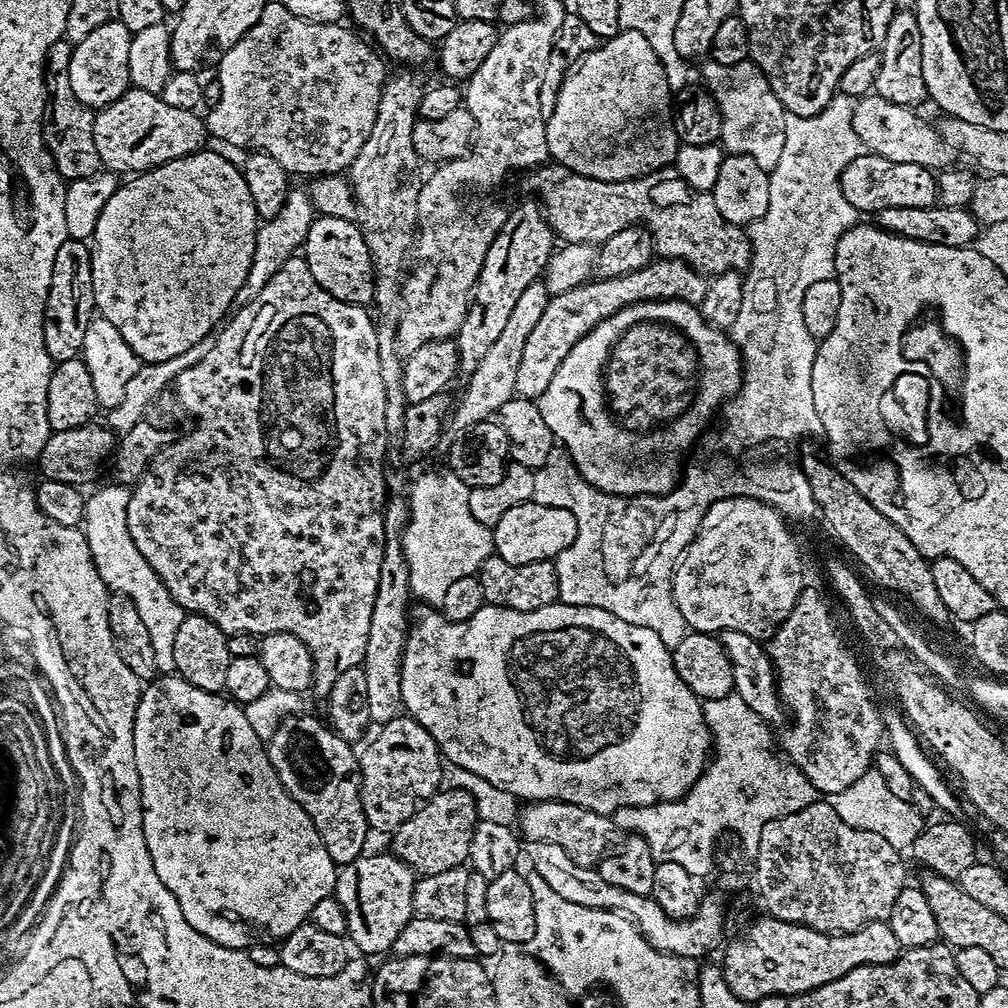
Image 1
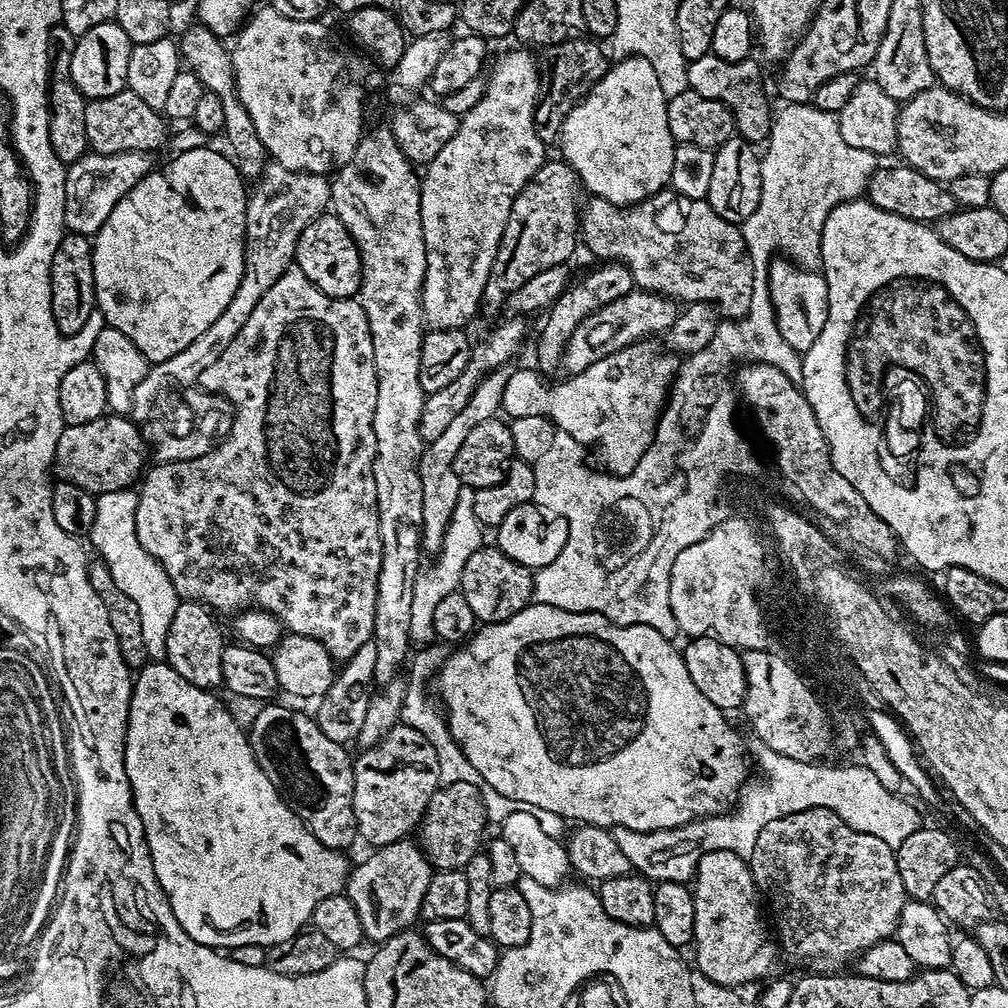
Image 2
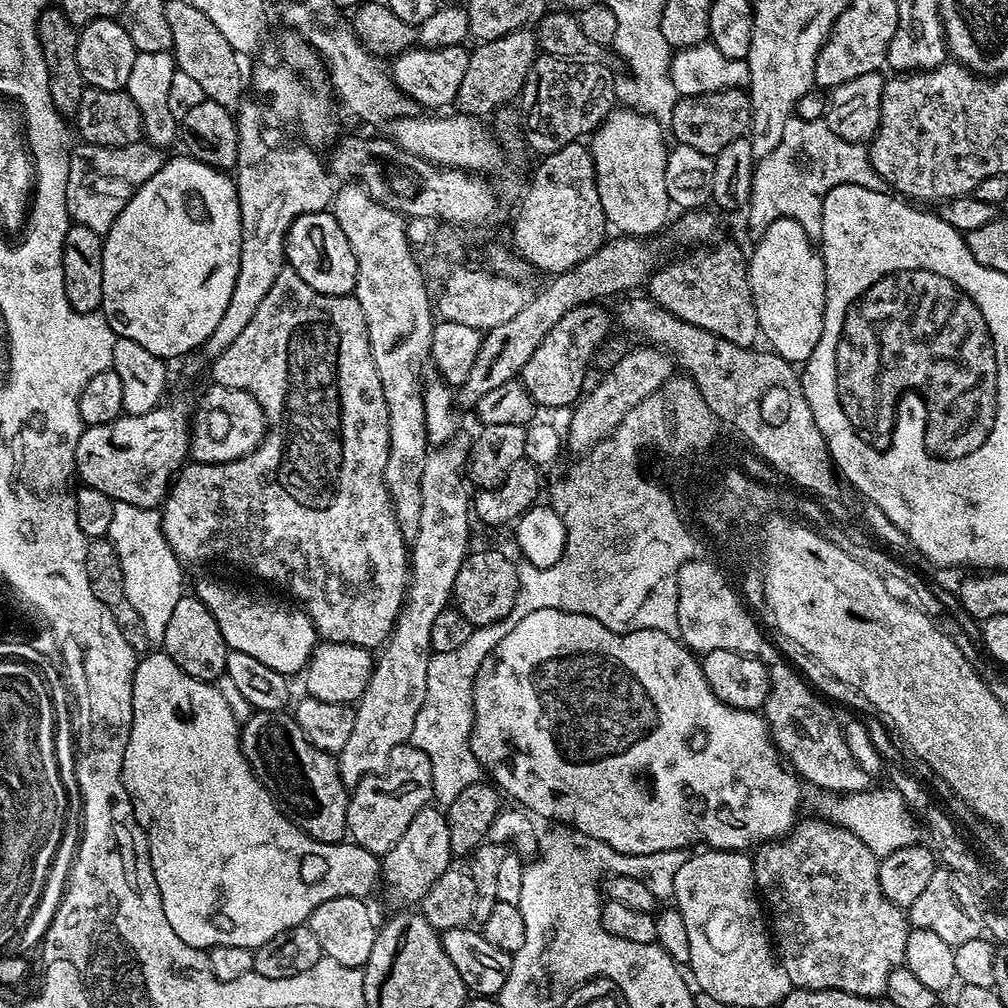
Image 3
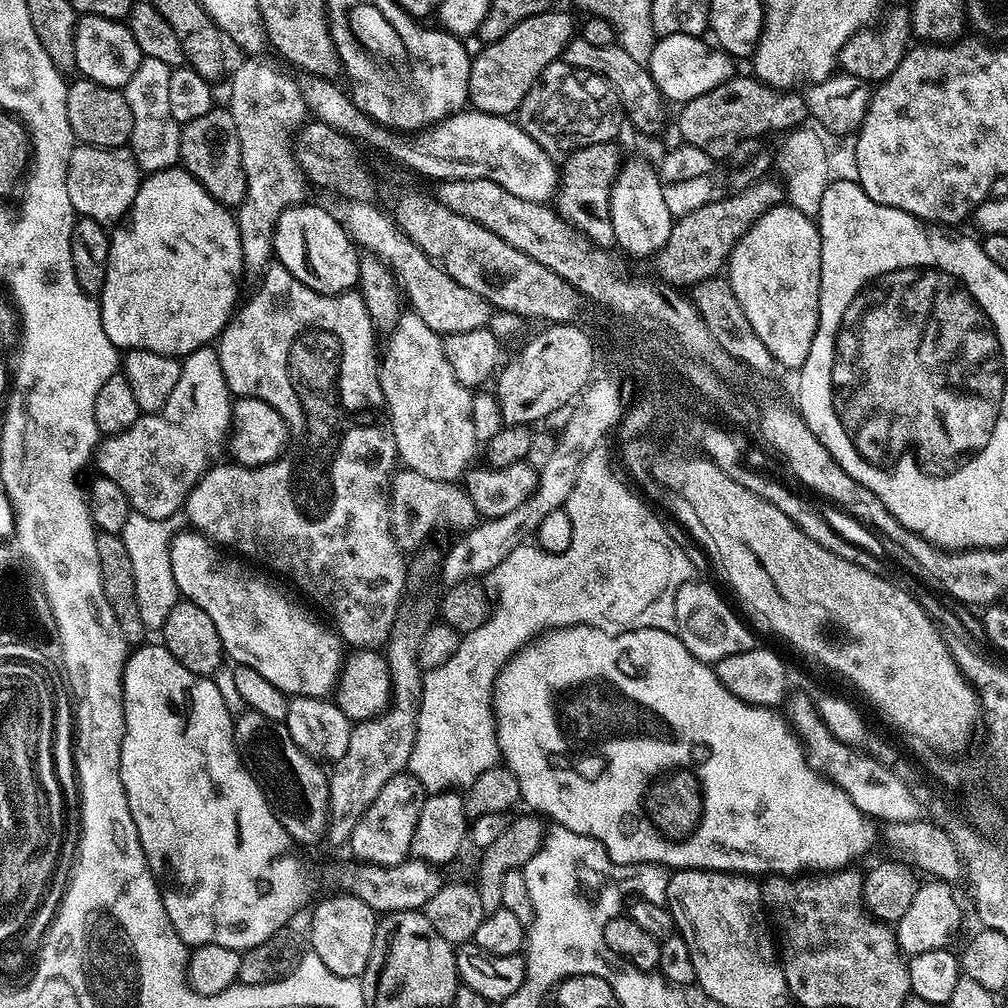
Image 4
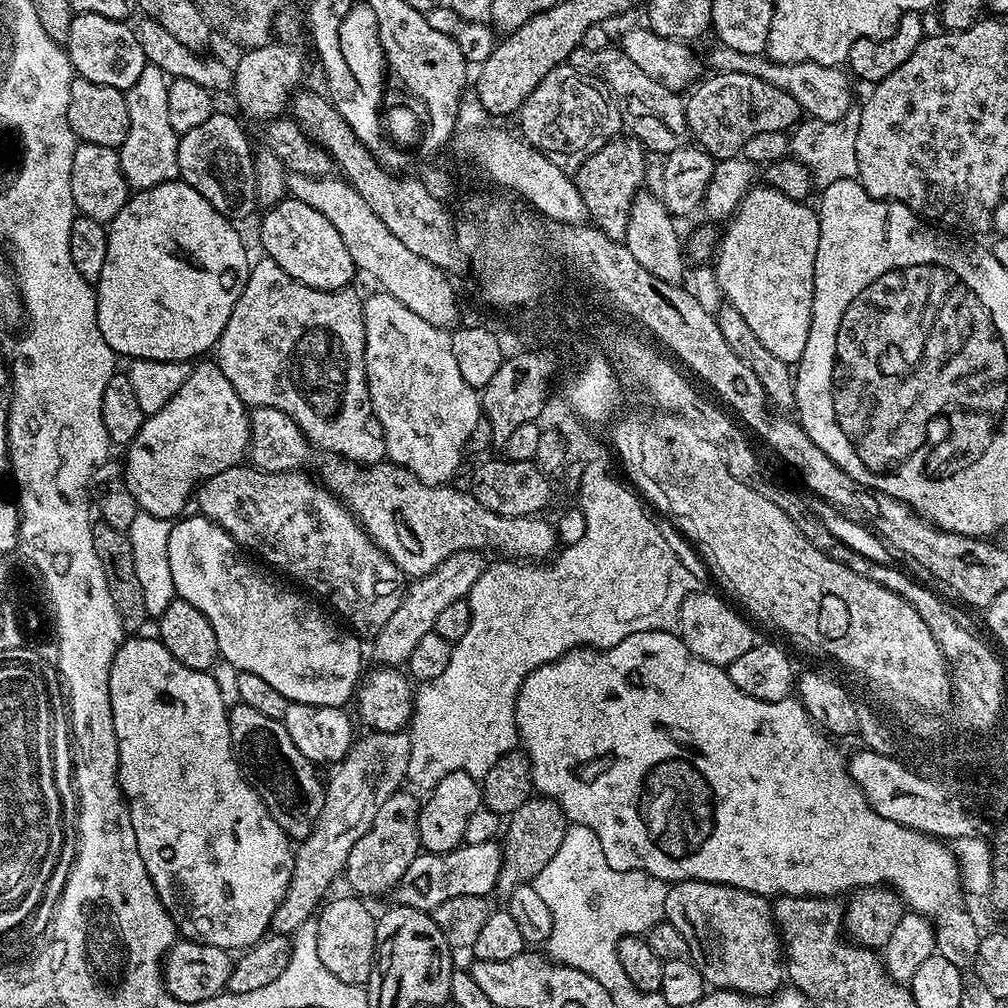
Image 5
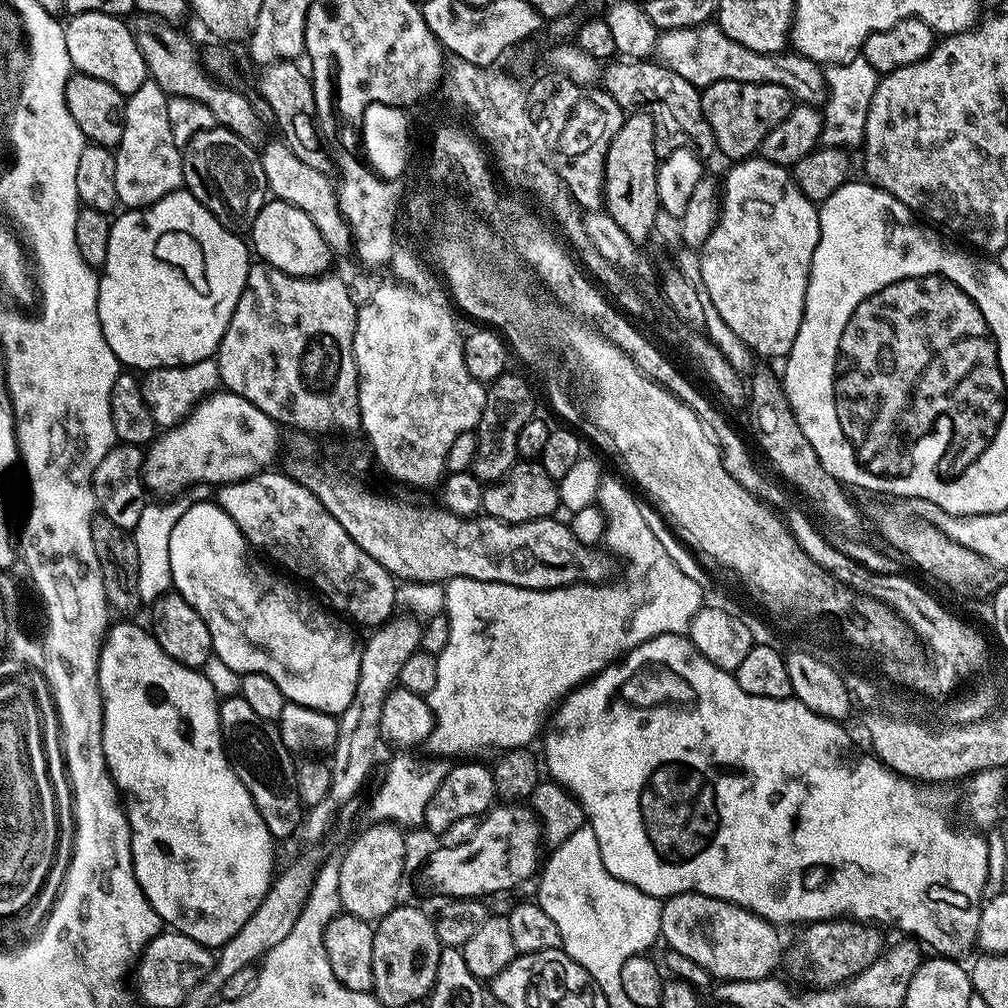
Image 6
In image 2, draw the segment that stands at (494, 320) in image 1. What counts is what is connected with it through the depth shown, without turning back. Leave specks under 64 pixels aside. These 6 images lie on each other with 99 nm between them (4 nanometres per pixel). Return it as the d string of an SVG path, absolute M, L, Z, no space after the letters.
M563 158L545 159L543 166L528 179L526 186L522 186L514 198L506 230L502 230L498 254L486 282L482 301L485 309L503 309L508 297L526 282L530 282L534 274L542 274L542 270L550 270L550 266L571 261L571 256L576 252L576 244L578 248L582 207L580 192L580 179Z

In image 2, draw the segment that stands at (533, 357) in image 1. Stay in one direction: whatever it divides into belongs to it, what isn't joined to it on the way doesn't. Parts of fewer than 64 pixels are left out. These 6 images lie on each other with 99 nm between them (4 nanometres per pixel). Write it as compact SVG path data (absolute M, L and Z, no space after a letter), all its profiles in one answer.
M633 290L622 298L602 306L599 312L590 314L574 330L574 334L568 340L564 350L563 367L569 373L581 372L594 362L598 362L603 356L617 352L636 343L637 340L653 337L656 332L667 333L678 315L677 301L660 296L657 292Z

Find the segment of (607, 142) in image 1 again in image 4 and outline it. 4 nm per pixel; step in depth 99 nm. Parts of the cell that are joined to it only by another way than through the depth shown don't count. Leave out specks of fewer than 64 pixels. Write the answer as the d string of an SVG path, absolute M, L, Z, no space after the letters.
M625 159L612 182L610 198L610 218L614 222L614 238L617 245L625 248L632 256L655 255L657 249L670 238L674 218L666 210L666 201L662 198L660 173L644 160Z

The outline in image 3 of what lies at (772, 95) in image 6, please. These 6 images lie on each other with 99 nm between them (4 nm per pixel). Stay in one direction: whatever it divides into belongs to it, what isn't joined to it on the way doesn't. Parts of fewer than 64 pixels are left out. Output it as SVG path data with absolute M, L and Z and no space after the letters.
M727 88L697 96L681 96L672 111L671 139L682 146L694 146L702 154L715 157L730 142L747 137L752 124L752 103L744 88Z

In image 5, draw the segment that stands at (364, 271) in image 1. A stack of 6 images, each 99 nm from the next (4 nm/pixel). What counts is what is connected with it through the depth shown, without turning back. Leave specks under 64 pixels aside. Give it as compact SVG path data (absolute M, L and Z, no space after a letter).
M283 198L264 213L265 216L260 220L263 255L278 262L278 266L282 266L290 278L323 292L334 292L353 283L352 275L357 275L358 269L350 258L350 250L346 250L346 244L342 242L338 230L334 230L334 226L330 226L330 222L326 222L326 218L322 218L314 206Z

